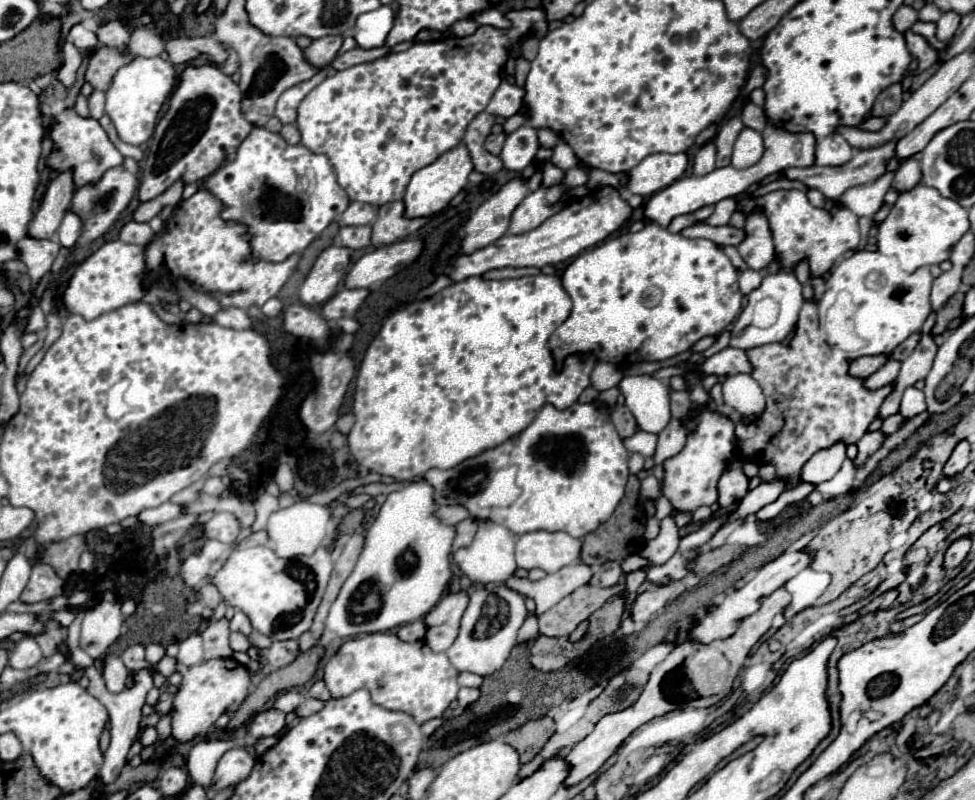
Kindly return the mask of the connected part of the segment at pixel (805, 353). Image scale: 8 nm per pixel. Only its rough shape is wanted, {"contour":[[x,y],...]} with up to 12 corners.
{"contour":[[828,305],[746,351],[766,409],[734,453],[786,489],[816,451],[858,443],[892,387],[830,351]]}

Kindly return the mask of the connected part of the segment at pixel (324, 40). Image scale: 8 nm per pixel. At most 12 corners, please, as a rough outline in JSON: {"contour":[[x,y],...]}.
{"contour":[[326,35],[304,49],[312,65],[322,67],[336,57],[342,35]]}

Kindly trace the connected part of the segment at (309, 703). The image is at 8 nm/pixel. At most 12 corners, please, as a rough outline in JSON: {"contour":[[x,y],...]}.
{"contour":[[308,697],[296,709],[298,717],[320,711],[324,701]]}

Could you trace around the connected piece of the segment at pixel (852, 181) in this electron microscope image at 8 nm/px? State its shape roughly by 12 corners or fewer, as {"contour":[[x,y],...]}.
{"contour":[[894,143],[856,153],[840,167],[780,171],[784,179],[840,199],[848,189],[882,177]]}

